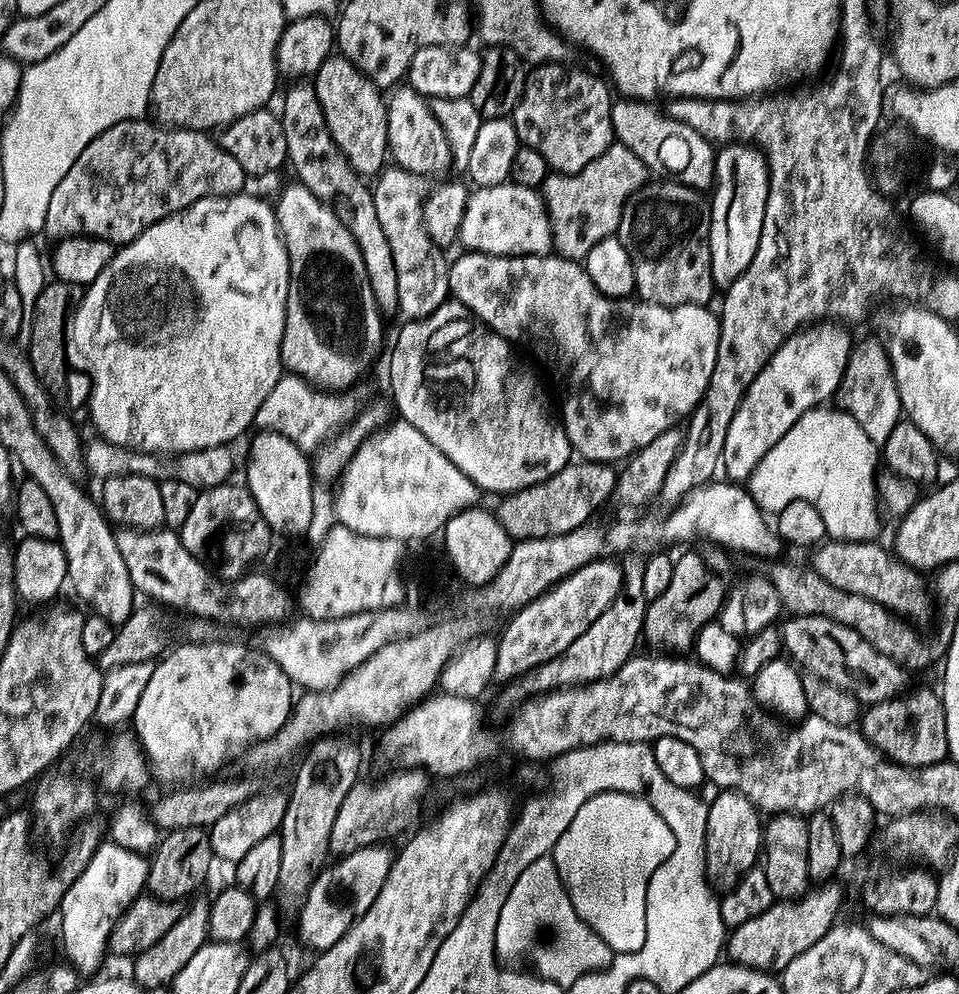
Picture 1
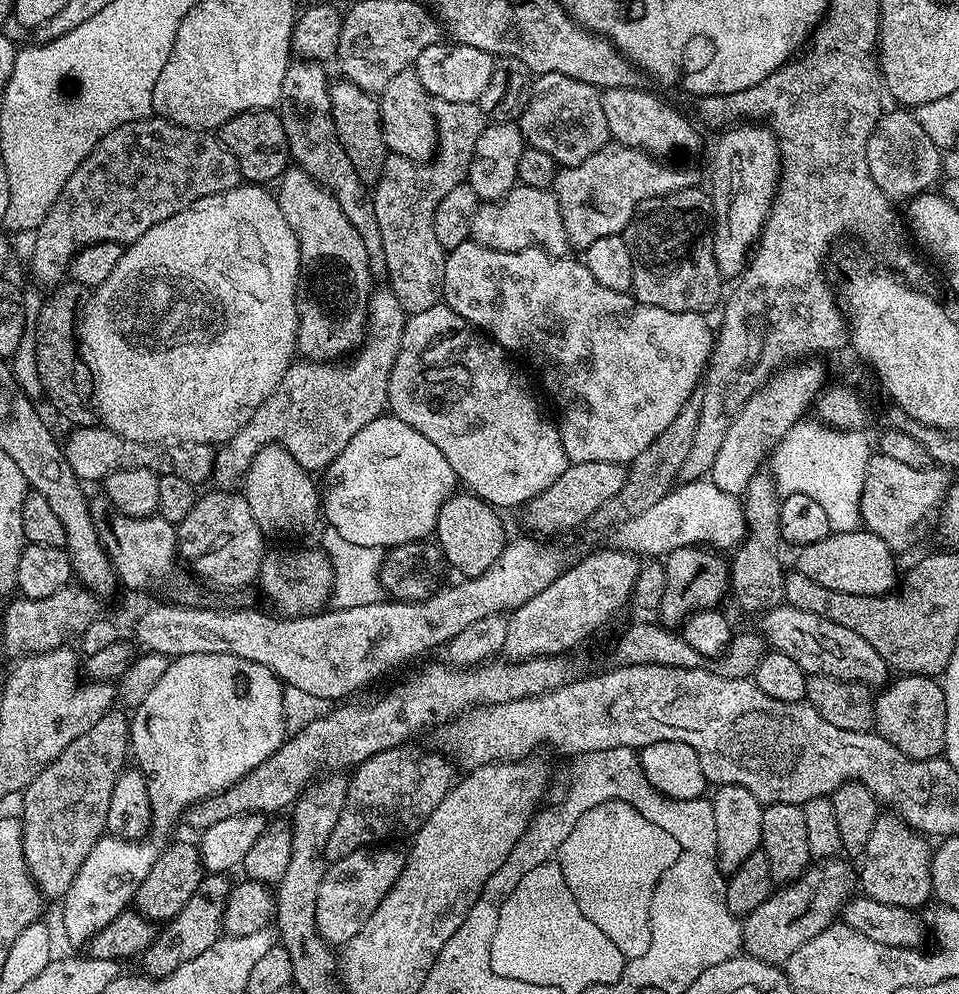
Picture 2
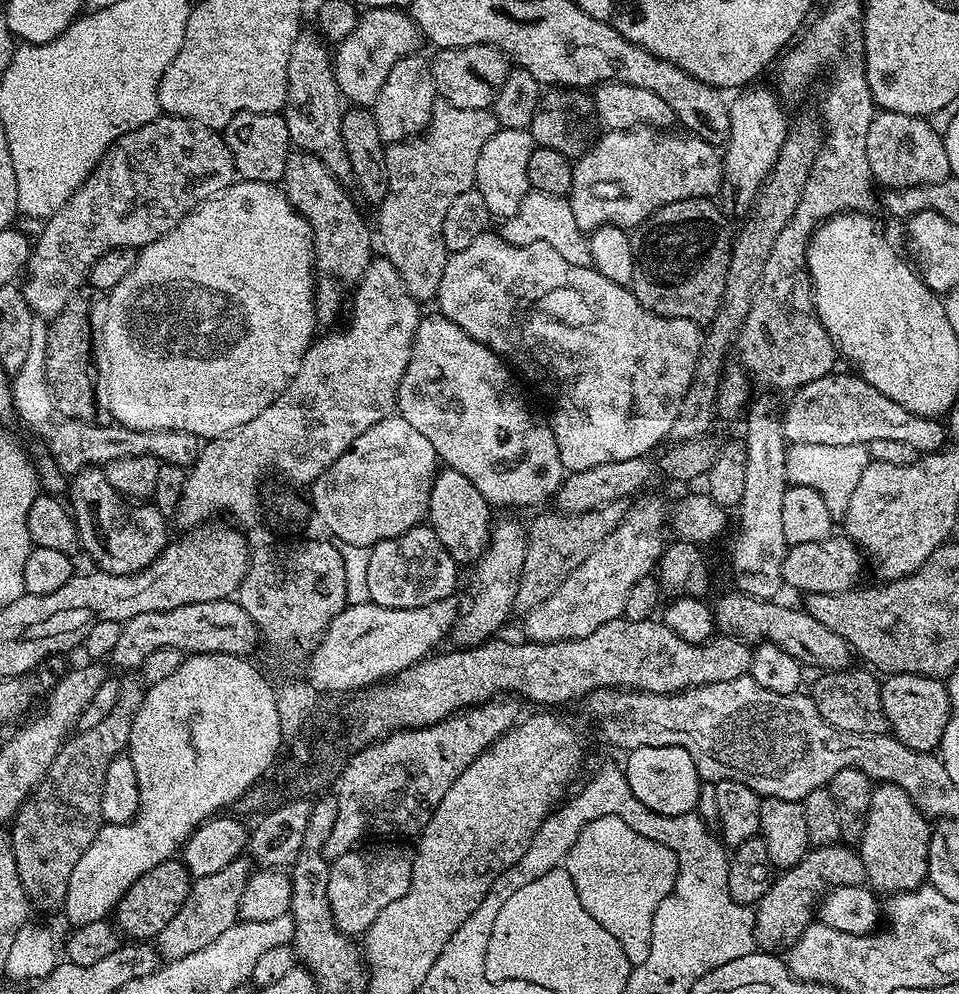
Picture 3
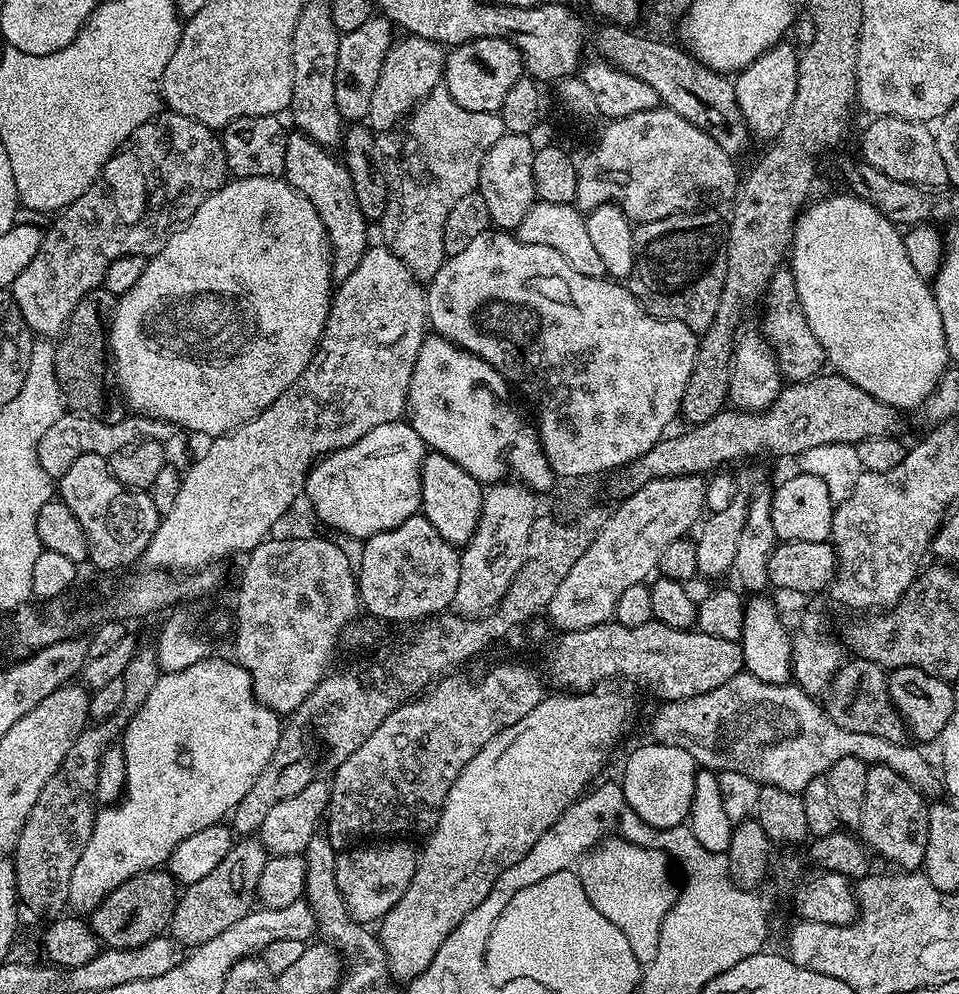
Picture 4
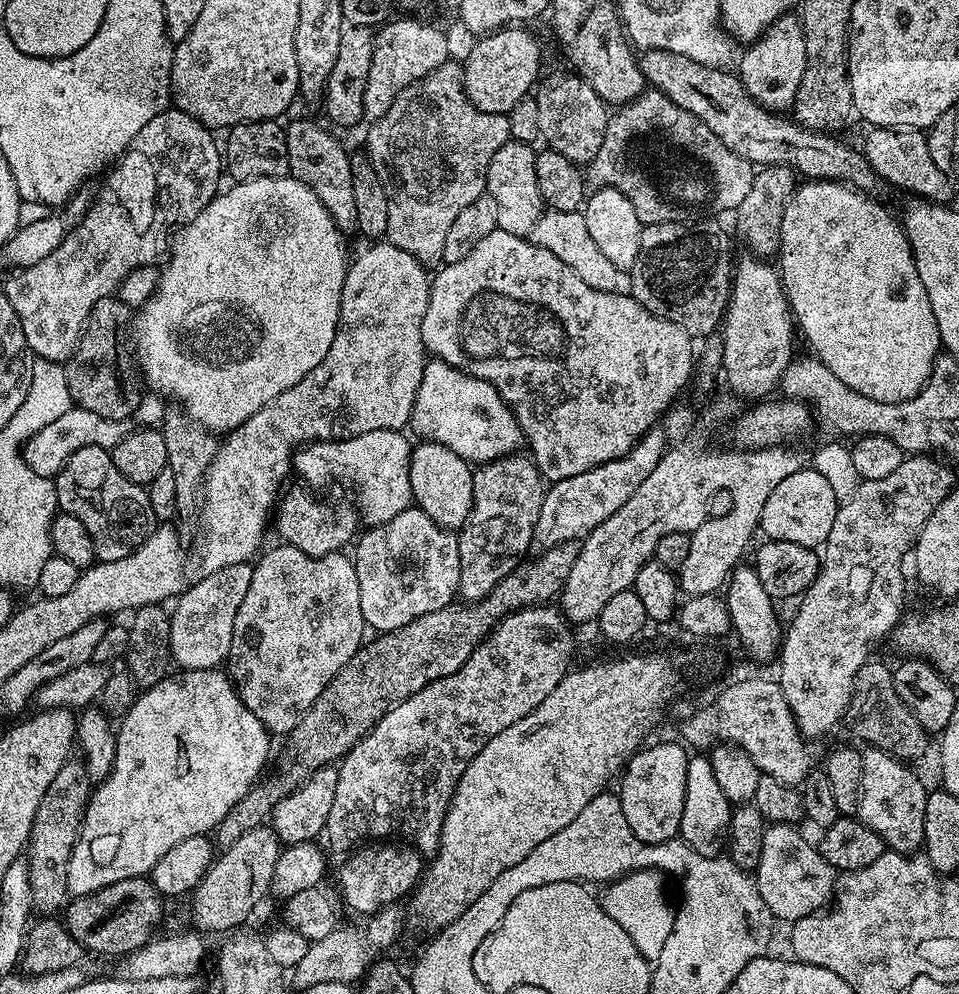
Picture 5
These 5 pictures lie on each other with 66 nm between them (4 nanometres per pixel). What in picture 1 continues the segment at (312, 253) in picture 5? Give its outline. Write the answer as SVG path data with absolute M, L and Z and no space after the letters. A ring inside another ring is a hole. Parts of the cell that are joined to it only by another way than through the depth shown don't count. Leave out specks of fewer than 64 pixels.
M241 190L235 196L211 196L194 202L181 212L170 214L151 224L138 238L129 244L117 247L112 260L94 278L94 282L84 288L80 305L68 318L68 329L64 335L66 358L69 369L88 372L92 379L92 389L88 392L88 416L96 427L95 435L106 442L114 442L123 448L135 448L137 452L193 452L214 446L228 446L249 427L253 427L258 406L266 402L266 394L274 390L282 375L280 351L282 334L286 326L286 298L290 286L290 262L288 251L280 237L280 224L276 220L276 210L271 203L247 196Z

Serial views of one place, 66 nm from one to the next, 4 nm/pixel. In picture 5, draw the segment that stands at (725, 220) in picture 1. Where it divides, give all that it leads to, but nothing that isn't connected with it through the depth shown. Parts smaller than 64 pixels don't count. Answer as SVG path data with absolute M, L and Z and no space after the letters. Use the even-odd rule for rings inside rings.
M799 15L780 16L759 36L751 41L740 56L738 75L746 90L763 108L783 113L791 109L802 86L802 74L806 74L806 38Z

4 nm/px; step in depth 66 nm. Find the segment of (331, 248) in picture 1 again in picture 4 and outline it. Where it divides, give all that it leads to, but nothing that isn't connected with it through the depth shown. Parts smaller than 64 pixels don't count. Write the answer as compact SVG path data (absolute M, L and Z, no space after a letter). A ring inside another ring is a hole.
M293 131L286 142L286 166L283 179L291 188L296 188L318 210L322 226L328 235L328 244L332 248L332 274L344 279L362 262L362 254L370 246L368 228L370 221L364 217L358 206L358 194L354 194L352 179L348 168L339 155L333 154L310 137Z

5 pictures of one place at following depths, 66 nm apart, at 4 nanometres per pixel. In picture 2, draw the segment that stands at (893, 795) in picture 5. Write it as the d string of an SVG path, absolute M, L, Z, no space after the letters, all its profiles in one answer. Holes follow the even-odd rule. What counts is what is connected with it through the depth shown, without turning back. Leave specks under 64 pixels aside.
M888 810L877 816L858 864L858 884L863 895L874 898L874 902L886 902L886 906L913 910L918 910L927 900L931 901L933 849L930 844L928 848L927 842L921 833L895 812Z

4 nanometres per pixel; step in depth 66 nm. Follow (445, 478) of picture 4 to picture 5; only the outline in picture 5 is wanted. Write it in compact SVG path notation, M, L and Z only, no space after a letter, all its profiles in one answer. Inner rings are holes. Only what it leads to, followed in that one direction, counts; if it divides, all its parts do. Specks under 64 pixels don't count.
M431 442L417 443L410 458L410 490L415 507L430 514L443 528L461 529L472 510L473 471L473 465L454 454L454 450Z

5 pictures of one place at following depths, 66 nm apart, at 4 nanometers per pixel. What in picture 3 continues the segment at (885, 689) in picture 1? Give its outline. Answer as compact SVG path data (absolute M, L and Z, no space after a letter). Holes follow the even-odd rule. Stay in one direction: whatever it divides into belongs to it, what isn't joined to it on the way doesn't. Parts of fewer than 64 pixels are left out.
M729 590L713 603L713 620L717 631L721 635L735 636L739 639L749 639L754 636L756 640L765 640L790 654L803 665L818 666L817 669L839 671L849 664L850 649L848 643L834 631L827 629L822 622L805 612L804 609L784 606L779 601L754 599L744 592Z

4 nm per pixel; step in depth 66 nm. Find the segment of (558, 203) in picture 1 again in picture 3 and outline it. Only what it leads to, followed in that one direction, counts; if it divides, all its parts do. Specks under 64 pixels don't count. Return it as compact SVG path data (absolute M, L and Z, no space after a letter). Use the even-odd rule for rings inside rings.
M637 126L627 128L626 130L605 131L593 143L592 147L579 157L572 165L572 188L568 191L566 197L570 210L574 210L574 218L578 222L578 226L584 233L590 234L596 228L601 228L603 224L613 224L625 230L637 228L639 224L650 214L654 214L662 206L670 206L670 202L678 202L679 200L689 200L690 198L716 198L720 194L720 183L722 182L722 166L724 165L721 153L718 151L717 145L706 142L701 136L693 136L687 131L665 130L662 128L650 128L647 126Z

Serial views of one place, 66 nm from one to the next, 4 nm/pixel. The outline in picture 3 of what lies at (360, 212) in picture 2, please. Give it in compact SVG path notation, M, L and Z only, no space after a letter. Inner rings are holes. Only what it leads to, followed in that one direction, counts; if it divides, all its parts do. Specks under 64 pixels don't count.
M300 31L290 46L288 85L282 115L286 130L290 130L293 149L314 154L314 158L318 158L318 162L322 162L336 180L348 182L352 180L352 167L350 154L346 154L346 142L342 142L345 109L340 108L342 97L336 85L334 56L329 45L313 32Z

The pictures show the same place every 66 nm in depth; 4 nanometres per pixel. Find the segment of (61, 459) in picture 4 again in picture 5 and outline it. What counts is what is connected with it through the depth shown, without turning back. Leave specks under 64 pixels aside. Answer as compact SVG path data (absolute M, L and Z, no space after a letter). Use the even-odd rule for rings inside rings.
M73 406L62 414L62 418L50 422L50 426L42 426L42 430L31 436L23 446L22 455L34 474L55 478L66 466L70 454L82 450L82 446L102 446L110 450L134 431L132 423L131 419L102 418L102 414L93 414L90 410Z

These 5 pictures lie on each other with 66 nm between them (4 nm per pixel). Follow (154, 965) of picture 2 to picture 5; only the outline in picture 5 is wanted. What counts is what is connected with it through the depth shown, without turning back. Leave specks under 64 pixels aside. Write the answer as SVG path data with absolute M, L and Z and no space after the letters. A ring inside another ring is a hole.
M261 826L254 830L246 830L238 842L223 849L213 859L212 865L200 879L200 885L191 893L192 920L201 933L231 933L239 929L240 924L260 903L264 895L269 895L274 878L274 866L280 857L281 843L271 827Z

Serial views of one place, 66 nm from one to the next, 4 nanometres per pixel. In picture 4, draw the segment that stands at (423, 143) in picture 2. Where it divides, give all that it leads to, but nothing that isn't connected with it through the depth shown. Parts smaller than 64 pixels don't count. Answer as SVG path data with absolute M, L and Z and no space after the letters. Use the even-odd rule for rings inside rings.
M411 34L405 40L393 43L392 49L382 62L382 74L374 86L370 97L370 110L366 121L367 127L377 134L391 132L417 107L418 101L426 98L435 90L444 78L445 49L432 40Z

